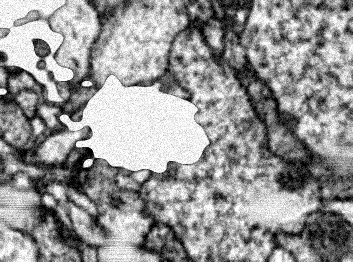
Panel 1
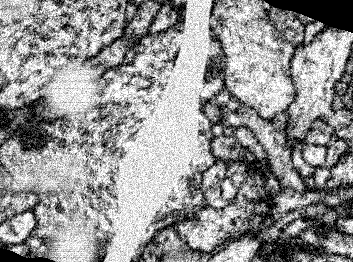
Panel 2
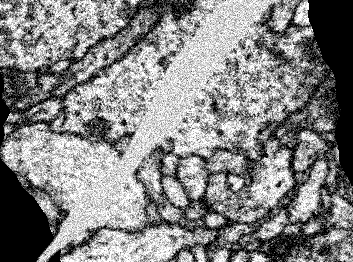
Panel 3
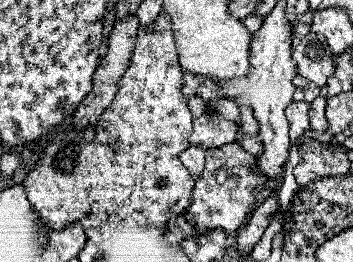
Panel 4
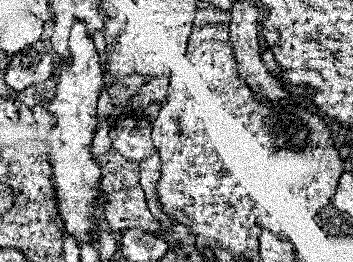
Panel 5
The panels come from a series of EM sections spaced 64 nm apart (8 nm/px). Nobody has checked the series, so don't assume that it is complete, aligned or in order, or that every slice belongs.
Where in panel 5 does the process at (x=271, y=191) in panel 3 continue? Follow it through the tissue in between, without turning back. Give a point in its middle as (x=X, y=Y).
(x=128, y=209)

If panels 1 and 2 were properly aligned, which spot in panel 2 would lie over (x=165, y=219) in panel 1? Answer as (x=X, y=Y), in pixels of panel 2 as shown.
(x=172, y=226)

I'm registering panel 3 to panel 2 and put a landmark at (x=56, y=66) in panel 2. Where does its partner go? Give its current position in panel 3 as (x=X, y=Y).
(x=116, y=5)

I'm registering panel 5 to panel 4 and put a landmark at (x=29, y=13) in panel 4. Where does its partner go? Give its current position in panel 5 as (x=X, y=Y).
(x=334, y=8)

